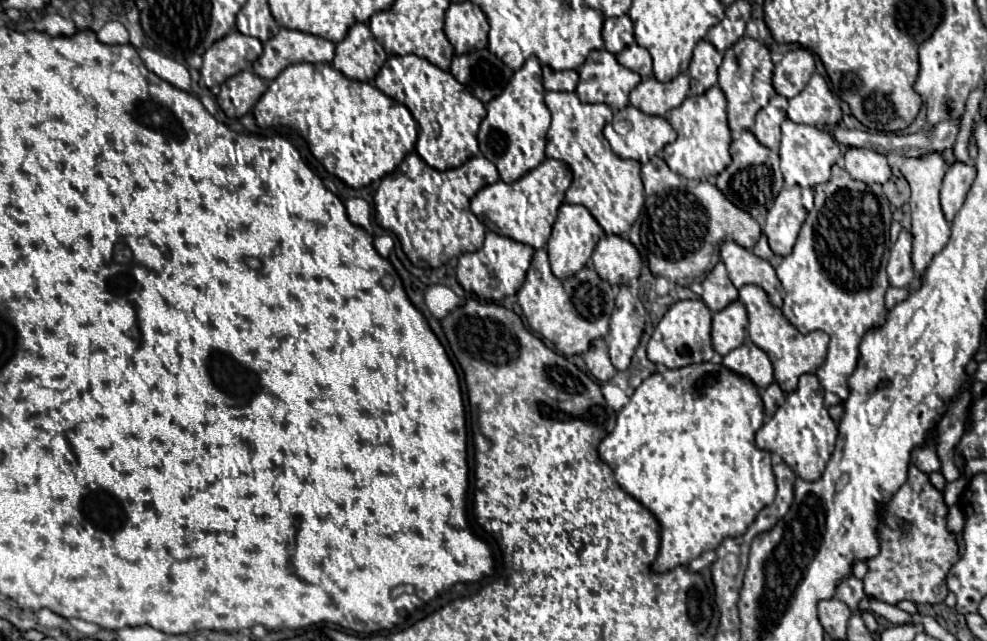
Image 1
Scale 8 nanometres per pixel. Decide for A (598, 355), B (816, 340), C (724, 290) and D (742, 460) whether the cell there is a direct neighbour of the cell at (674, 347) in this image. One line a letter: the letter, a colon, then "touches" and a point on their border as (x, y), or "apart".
A: apart
B: apart
C: touches (705, 304)
D: touches (687, 365)

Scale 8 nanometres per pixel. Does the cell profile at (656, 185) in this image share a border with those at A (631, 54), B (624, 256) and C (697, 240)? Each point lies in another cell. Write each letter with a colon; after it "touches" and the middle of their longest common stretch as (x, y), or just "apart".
A: apart
B: apart
C: touches (667, 192)

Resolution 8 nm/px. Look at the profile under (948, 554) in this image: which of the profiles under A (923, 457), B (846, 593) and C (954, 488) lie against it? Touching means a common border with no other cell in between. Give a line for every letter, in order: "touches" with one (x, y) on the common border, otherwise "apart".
A: touches (920, 469)
B: touches (863, 588)
C: touches (943, 500)

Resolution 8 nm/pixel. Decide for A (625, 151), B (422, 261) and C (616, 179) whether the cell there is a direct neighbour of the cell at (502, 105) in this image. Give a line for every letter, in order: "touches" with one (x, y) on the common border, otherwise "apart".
A: apart
B: touches (492, 162)
C: touches (550, 123)

